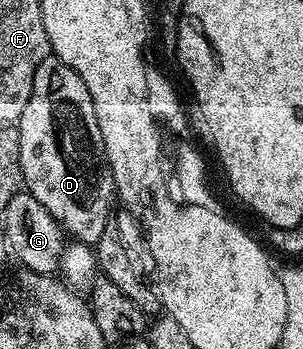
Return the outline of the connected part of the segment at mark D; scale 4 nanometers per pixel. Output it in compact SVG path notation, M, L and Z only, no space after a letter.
M49 55L41 62L41 66L37 66L37 74L33 74L33 90L29 94L29 102L25 102L25 110L17 121L17 127L21 134L21 170L23 171L23 183L26 191L31 192L33 198L37 198L37 202L41 202L41 206L45 206L45 210L49 210L49 214L53 214L53 218L63 227L64 233L68 237L74 238L81 244L92 246L98 244L101 234L105 234L105 226L112 223L113 220L111 203L114 205L117 200L115 183L101 138L101 126L97 122L97 114L93 110L93 98L89 94L85 82L81 82L79 75L68 64L61 62L58 56Z

